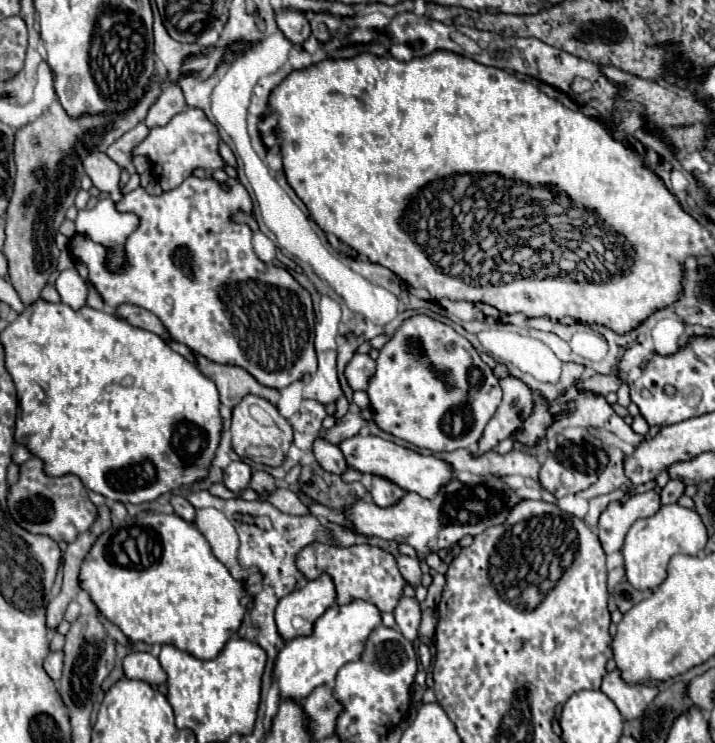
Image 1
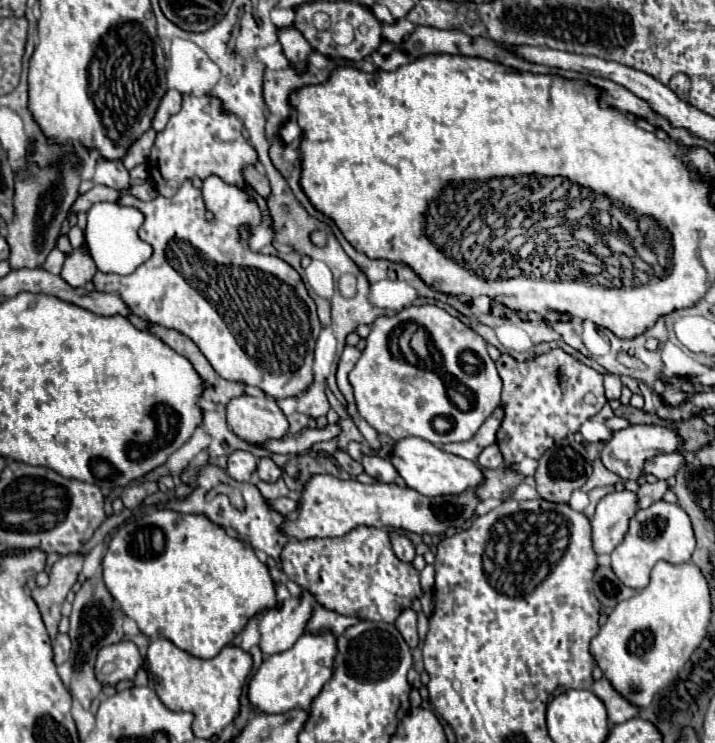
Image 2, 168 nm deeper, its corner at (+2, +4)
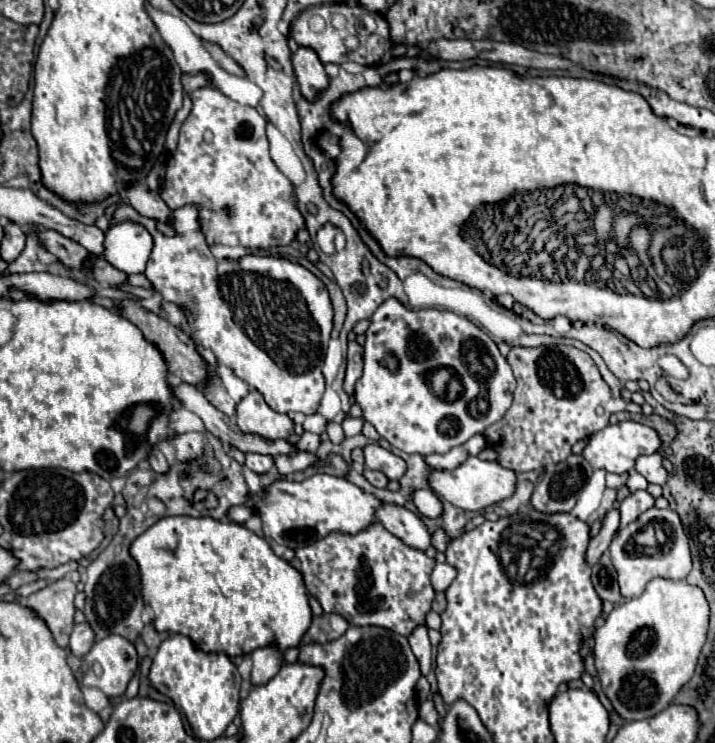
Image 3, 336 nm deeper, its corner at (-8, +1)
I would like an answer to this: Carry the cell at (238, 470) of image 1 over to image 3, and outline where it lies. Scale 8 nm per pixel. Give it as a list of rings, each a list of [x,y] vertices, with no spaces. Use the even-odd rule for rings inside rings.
[[[248,453],[244,465],[246,465],[248,469],[252,469],[254,473],[262,475],[262,473],[266,473],[266,471],[274,465],[274,457],[270,457],[270,455],[260,455],[260,453]]]

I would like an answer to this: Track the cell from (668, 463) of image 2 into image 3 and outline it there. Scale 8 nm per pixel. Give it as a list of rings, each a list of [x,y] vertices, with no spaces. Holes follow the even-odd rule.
[[[658,453],[646,455],[646,457],[638,457],[636,467],[634,467],[640,475],[646,477],[648,483],[656,483],[656,485],[664,485],[668,479],[668,471],[664,471],[662,467],[662,457]]]

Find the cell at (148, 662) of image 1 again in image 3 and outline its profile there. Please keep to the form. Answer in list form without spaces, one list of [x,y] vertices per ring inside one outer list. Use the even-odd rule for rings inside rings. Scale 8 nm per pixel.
[[[104,637],[102,641],[94,641],[90,653],[82,657],[82,663],[88,665],[88,669],[82,673],[82,685],[96,687],[106,697],[120,697],[138,669],[138,653],[136,647],[124,637]]]

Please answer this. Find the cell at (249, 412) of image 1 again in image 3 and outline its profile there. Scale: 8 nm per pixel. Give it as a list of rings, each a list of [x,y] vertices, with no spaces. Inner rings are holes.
[[[252,389],[236,407],[236,423],[240,431],[254,433],[266,439],[286,439],[294,423],[288,415],[272,411],[264,397]]]

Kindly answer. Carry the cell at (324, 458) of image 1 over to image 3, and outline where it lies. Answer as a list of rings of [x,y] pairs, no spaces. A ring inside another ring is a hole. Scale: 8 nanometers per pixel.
[[[364,469],[364,477],[378,489],[386,489],[388,485],[388,477],[382,471],[374,471],[374,469]]]

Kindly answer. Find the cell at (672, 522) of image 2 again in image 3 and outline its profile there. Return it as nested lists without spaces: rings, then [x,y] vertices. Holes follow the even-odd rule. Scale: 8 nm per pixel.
[[[648,509],[646,513],[642,513],[634,523],[630,523],[628,527],[624,527],[614,541],[610,543],[610,557],[614,561],[616,573],[618,573],[618,585],[620,585],[620,593],[624,599],[632,599],[638,597],[646,583],[654,577],[666,577],[672,581],[682,581],[690,569],[692,569],[692,557],[690,557],[690,545],[688,545],[688,537],[684,533],[684,527],[680,523],[680,517],[672,511],[672,509]],[[648,525],[654,527],[656,537],[658,537],[658,547],[654,547],[654,553],[646,553],[640,547],[636,547],[638,543],[634,543],[634,535],[644,531]]]

